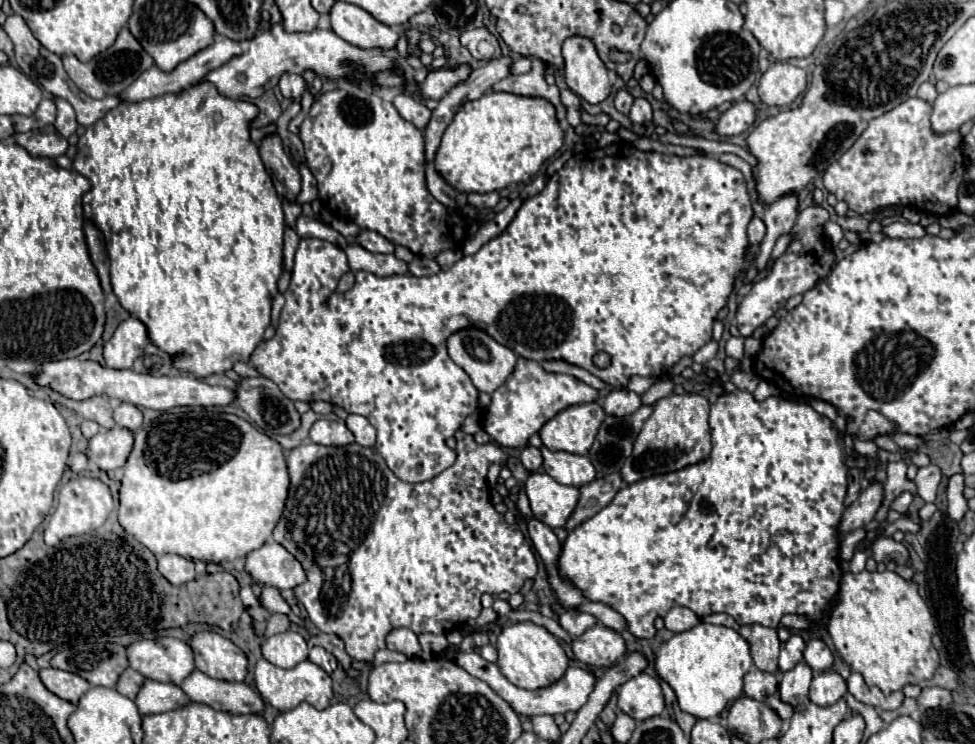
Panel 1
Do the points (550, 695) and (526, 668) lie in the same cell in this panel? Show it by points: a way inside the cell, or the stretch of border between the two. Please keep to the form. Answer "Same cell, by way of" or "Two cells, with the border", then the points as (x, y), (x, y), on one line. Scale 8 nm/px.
Two cells, with the border (496, 663), (499, 665), (501, 674), (511, 684), (532, 691), (557, 682), (557, 680), (563, 677), (563, 674), (566, 674), (569, 667)

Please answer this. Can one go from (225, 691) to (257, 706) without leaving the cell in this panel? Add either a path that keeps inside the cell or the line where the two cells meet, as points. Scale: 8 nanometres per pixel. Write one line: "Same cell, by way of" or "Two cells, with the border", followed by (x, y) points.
Same cell, by way of (257, 705)

